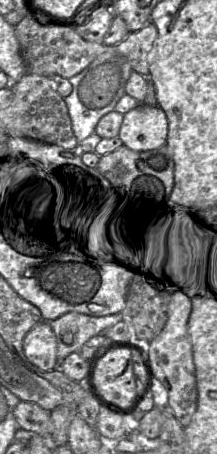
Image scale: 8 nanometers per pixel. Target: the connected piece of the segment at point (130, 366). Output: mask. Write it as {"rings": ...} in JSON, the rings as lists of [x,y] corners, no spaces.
{"rings":[[[115,349],[101,358],[94,383],[104,398],[120,406],[132,407],[138,398],[139,378],[132,349]]]}

